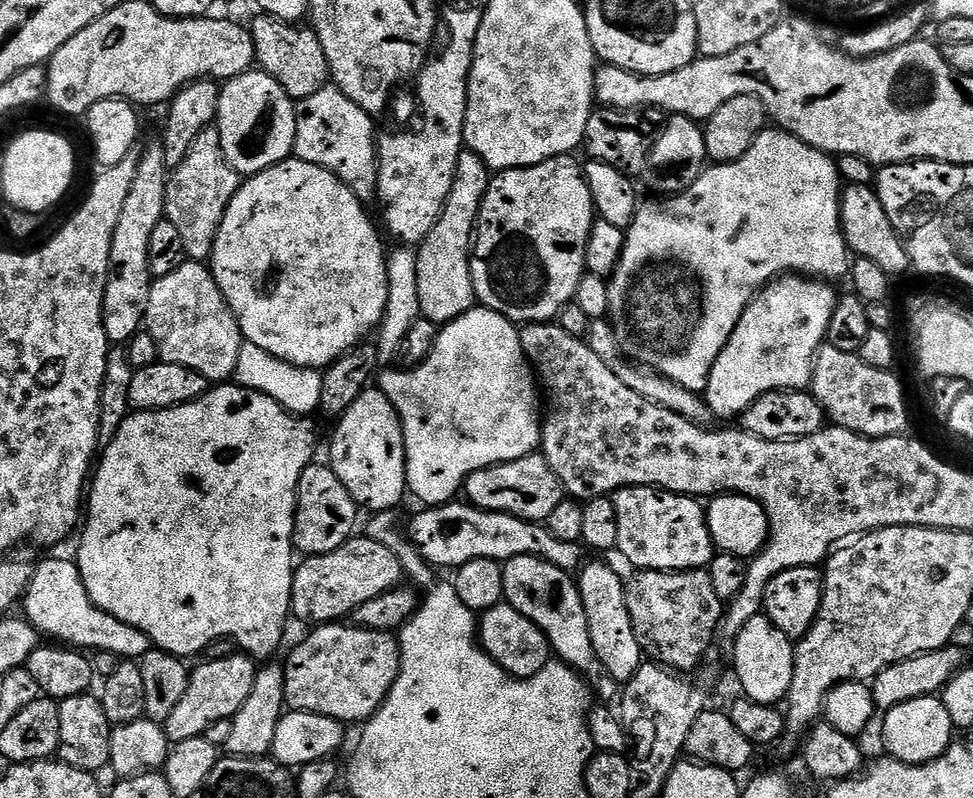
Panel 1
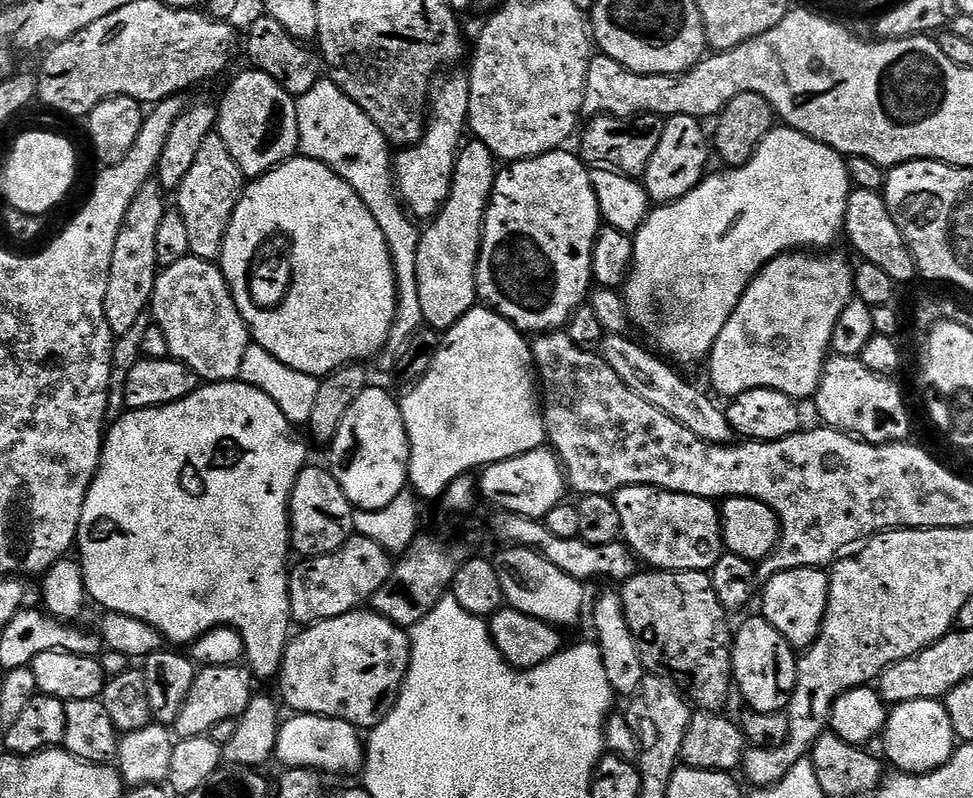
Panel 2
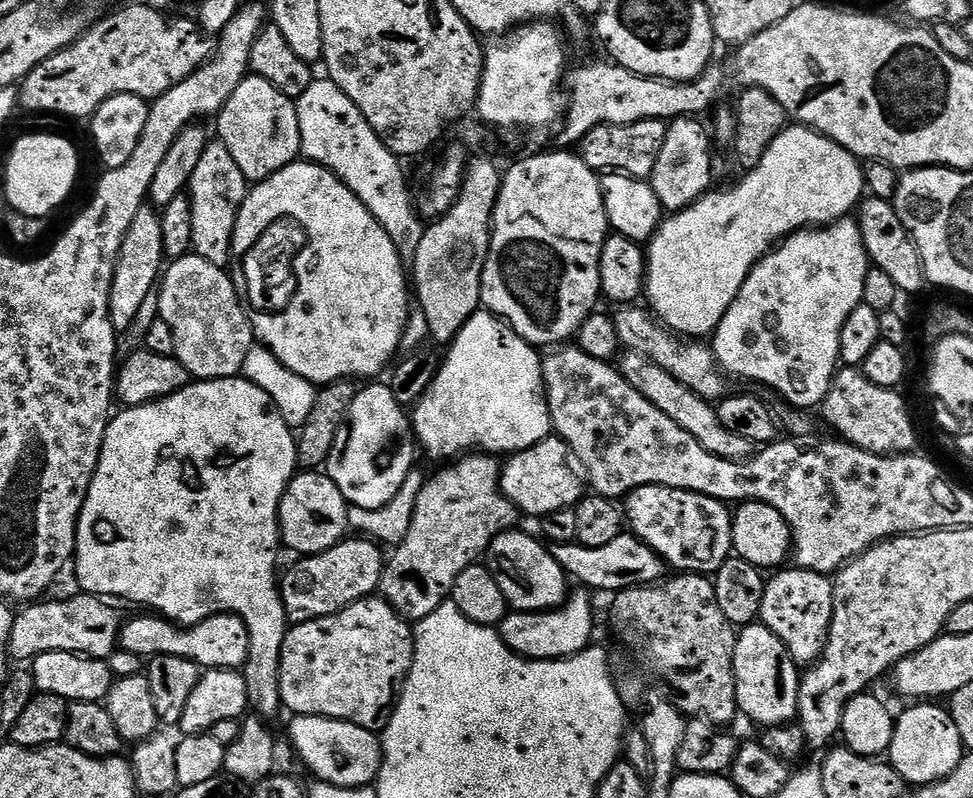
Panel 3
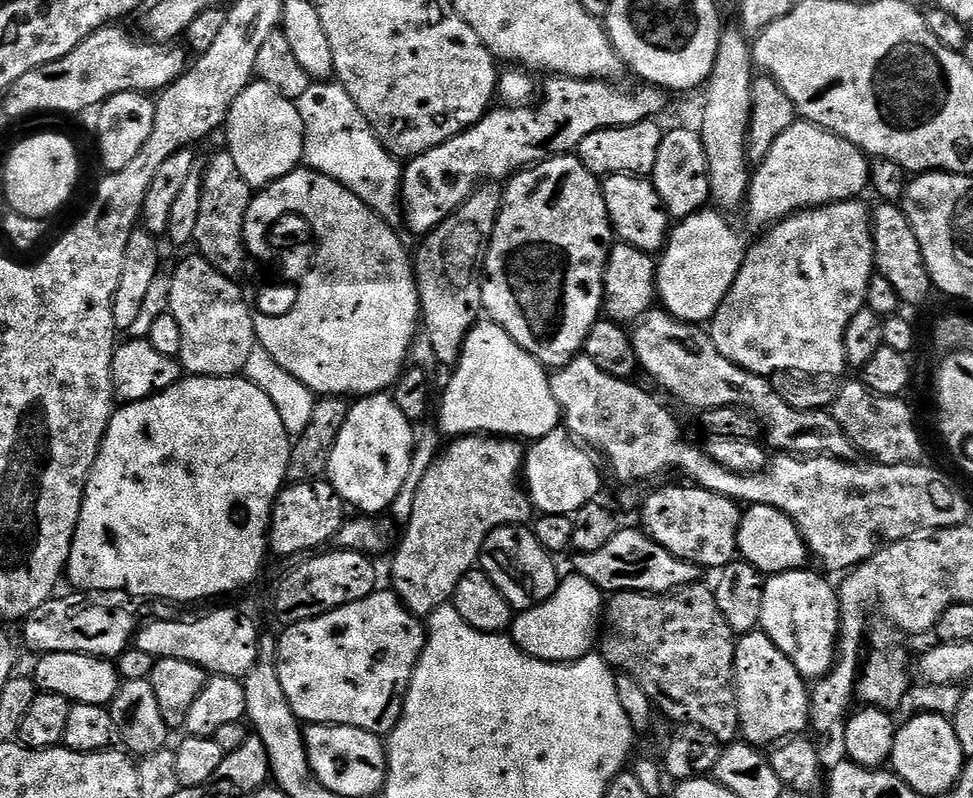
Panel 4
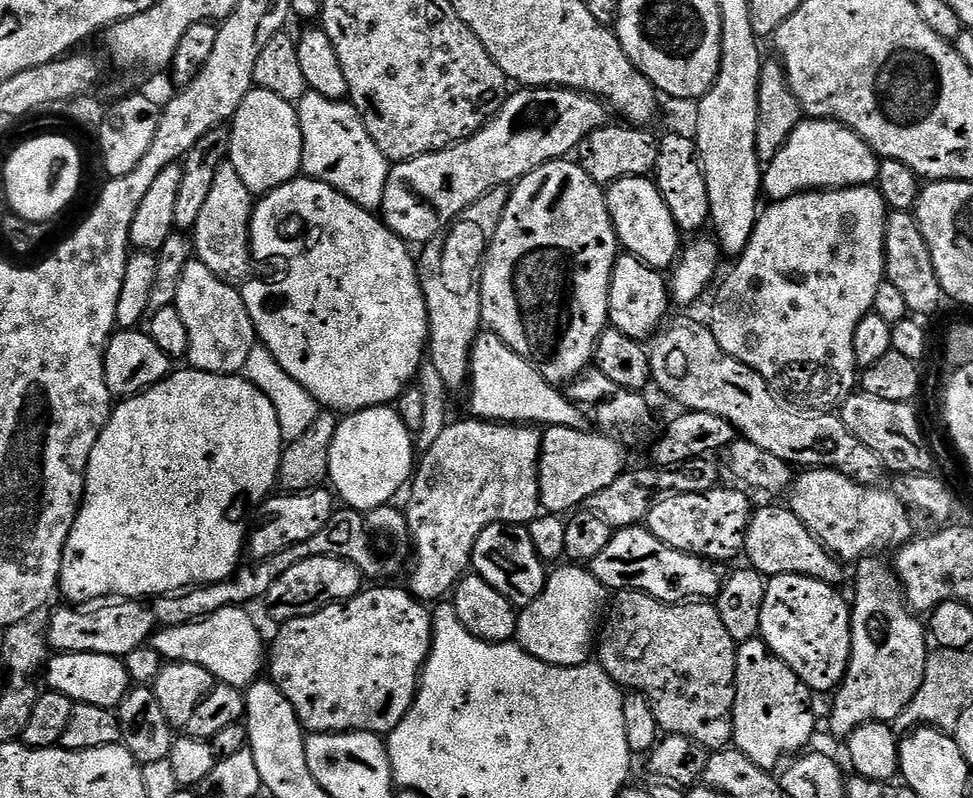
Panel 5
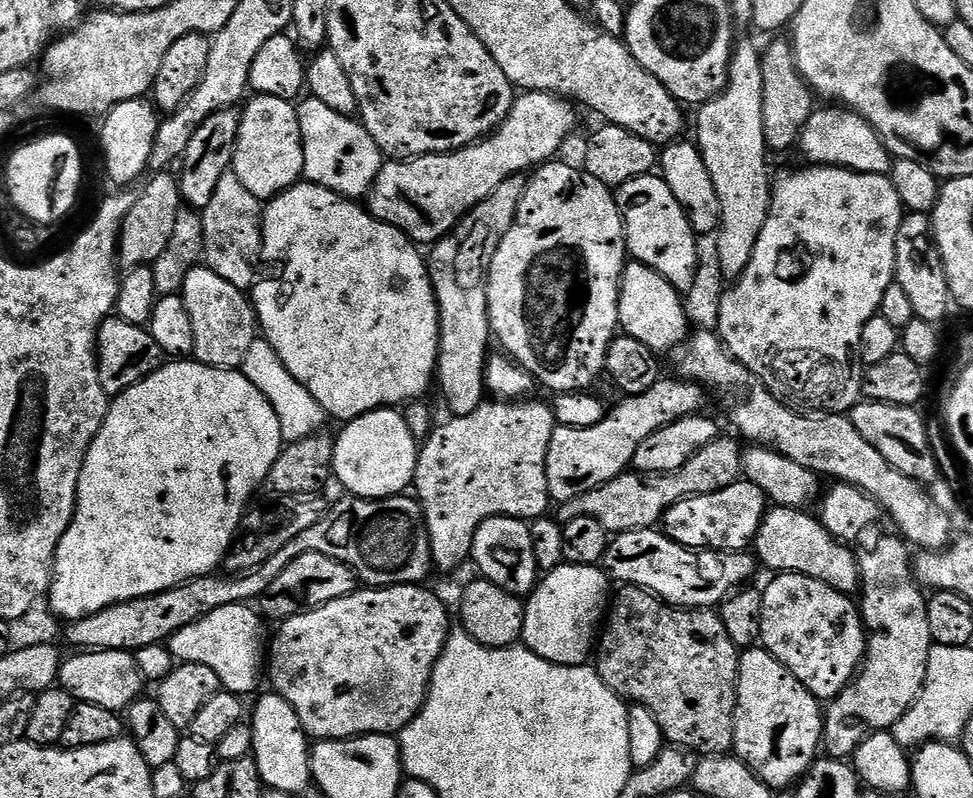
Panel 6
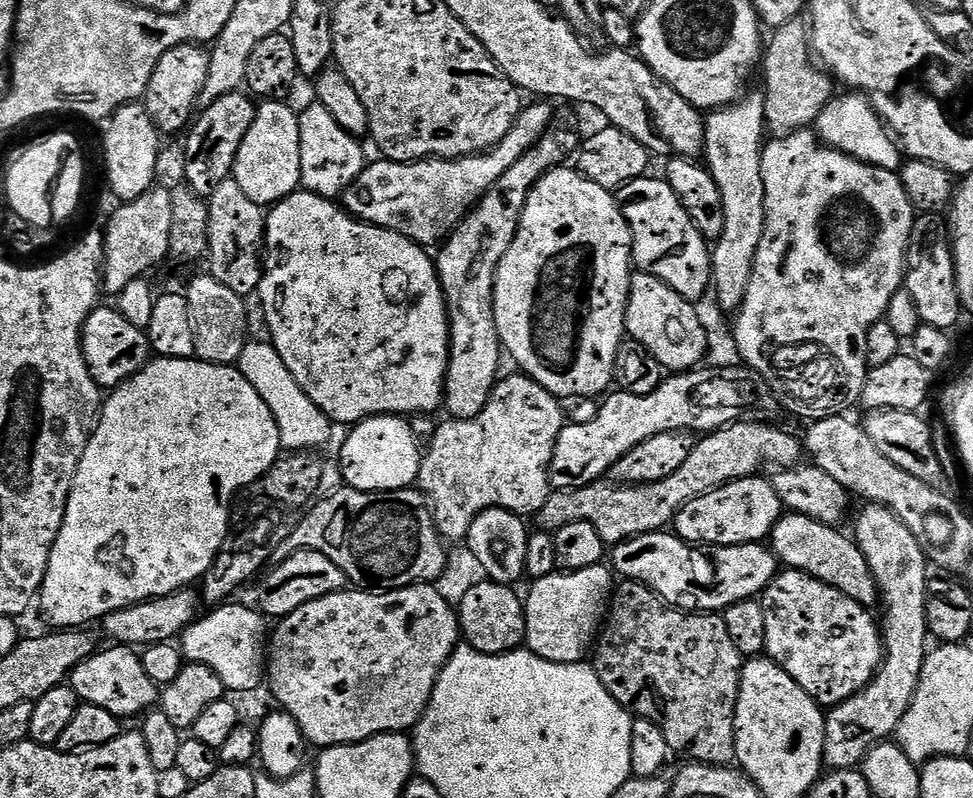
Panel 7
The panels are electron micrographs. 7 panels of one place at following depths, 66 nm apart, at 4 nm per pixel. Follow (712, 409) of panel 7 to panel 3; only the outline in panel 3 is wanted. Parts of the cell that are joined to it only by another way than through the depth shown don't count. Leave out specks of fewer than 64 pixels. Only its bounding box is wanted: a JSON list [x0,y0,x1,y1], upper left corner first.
[500,438,582,518]

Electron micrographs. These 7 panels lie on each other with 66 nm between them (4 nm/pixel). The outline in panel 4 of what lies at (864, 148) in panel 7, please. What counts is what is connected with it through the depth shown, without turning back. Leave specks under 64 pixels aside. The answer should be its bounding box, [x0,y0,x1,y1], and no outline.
[746,119,870,224]

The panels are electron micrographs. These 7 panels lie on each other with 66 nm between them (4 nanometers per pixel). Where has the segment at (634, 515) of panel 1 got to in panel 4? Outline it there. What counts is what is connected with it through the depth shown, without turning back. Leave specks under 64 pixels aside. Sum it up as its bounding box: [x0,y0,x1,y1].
[639,487,742,570]

